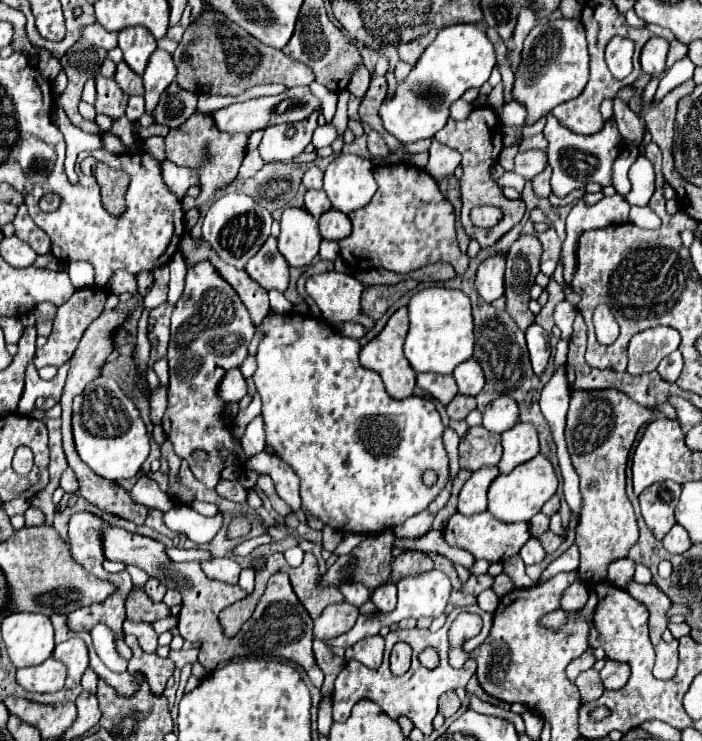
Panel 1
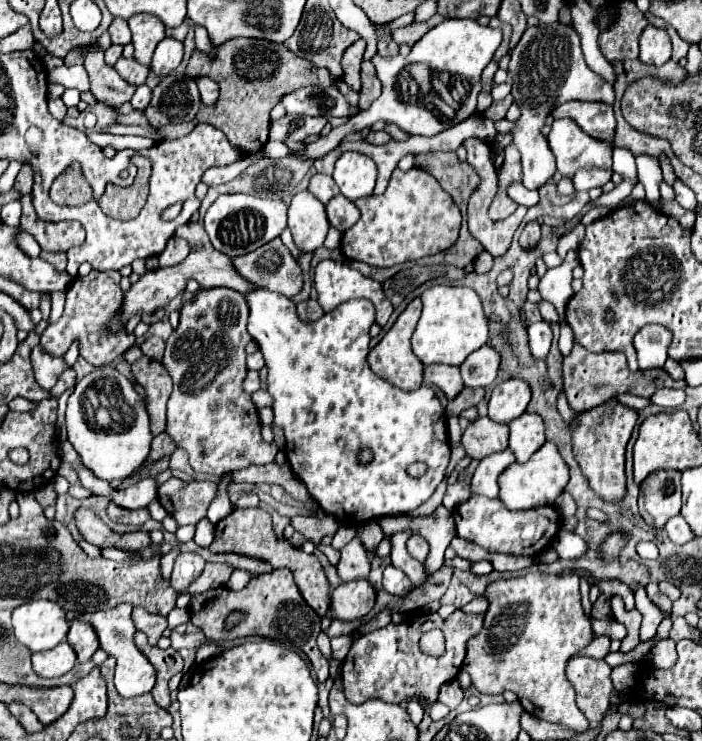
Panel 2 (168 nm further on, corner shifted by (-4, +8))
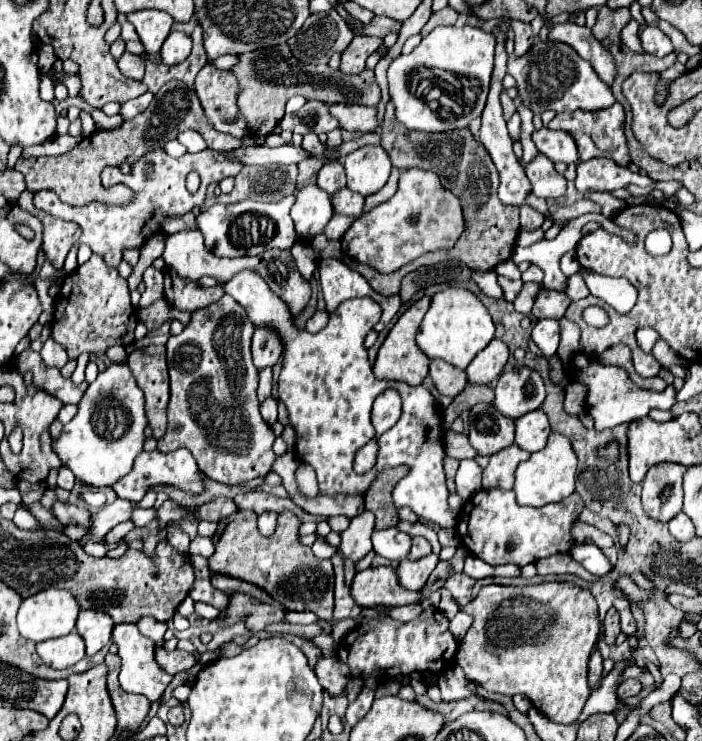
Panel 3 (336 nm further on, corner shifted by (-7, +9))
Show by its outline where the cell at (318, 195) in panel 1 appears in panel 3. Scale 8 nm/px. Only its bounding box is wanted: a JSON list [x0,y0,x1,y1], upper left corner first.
[318,160,346,194]

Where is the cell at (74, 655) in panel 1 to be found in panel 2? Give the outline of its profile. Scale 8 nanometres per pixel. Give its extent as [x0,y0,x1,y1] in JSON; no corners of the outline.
[67,621,99,663]

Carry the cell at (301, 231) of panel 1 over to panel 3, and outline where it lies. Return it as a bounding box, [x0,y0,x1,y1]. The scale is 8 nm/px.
[292,184,332,236]

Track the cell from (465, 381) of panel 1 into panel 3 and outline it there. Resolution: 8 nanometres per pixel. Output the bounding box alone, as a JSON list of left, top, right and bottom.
[466,340,508,384]

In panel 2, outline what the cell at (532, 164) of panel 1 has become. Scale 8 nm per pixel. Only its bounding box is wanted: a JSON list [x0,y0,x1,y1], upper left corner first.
[509,21,615,189]

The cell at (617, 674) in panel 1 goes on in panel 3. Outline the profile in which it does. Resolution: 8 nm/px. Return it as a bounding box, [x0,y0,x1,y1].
[618,678,642,700]

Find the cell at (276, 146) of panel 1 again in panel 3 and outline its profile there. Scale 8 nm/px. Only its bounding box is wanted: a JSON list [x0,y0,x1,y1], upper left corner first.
[280,100,338,134]

